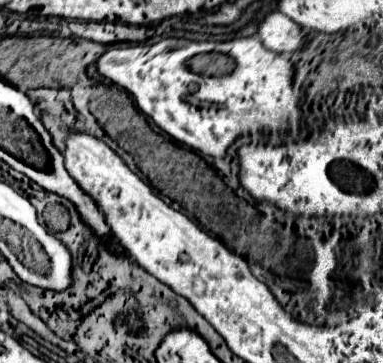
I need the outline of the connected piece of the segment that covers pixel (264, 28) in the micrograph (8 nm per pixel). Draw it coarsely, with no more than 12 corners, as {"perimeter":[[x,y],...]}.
{"perimeter":[[279,11],[261,21],[267,49],[295,53],[305,47],[303,27]]}

